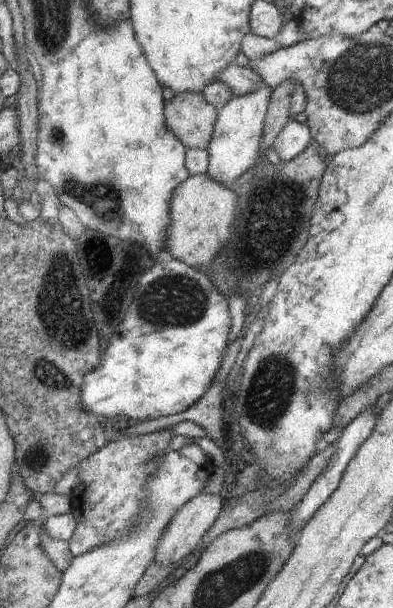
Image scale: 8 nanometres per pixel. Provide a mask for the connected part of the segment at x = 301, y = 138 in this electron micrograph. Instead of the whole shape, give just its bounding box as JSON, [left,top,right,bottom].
[274,119,313,162]

